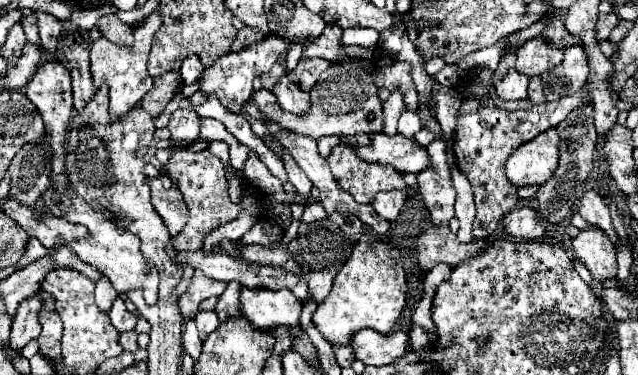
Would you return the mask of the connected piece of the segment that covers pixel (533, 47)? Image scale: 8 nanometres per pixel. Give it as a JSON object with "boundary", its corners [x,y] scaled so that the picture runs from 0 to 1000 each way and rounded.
{"boundary":[[[850,93],[828,104],[815,131],[809,131],[809,184],[821,200],[850,200],[853,189],[871,179],[884,157],[884,131],[862,125]]]}

